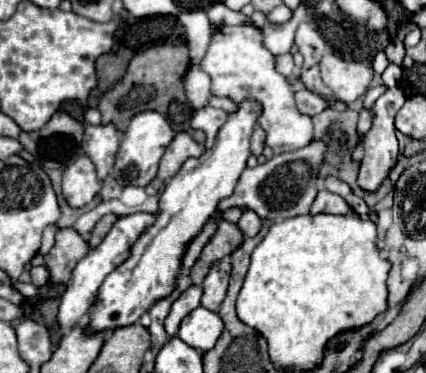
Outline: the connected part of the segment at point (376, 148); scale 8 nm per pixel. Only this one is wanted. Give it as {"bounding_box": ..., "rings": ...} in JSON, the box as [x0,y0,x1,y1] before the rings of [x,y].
{"bounding_box":[358,87,406,191],"rings":[[[394,87],[394,89],[388,89],[382,97],[378,97],[378,101],[372,107],[374,121],[372,121],[370,131],[364,137],[364,159],[362,159],[362,167],[360,167],[360,175],[358,175],[358,185],[362,189],[368,189],[368,191],[378,189],[378,185],[382,183],[382,179],[388,175],[388,171],[396,163],[396,157],[398,157],[398,141],[396,141],[394,117],[398,113],[398,109],[404,105],[404,101],[406,101],[404,93],[398,87]]]}

